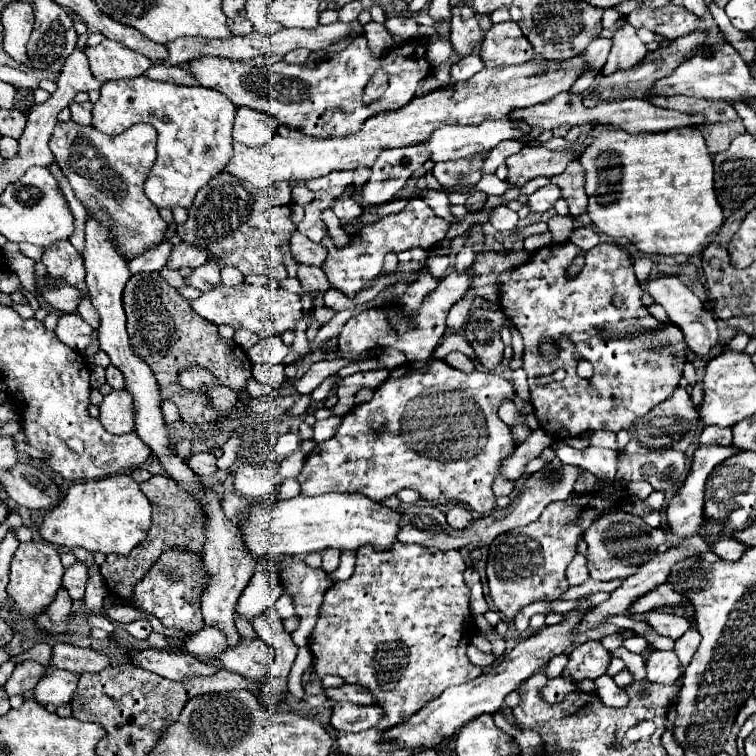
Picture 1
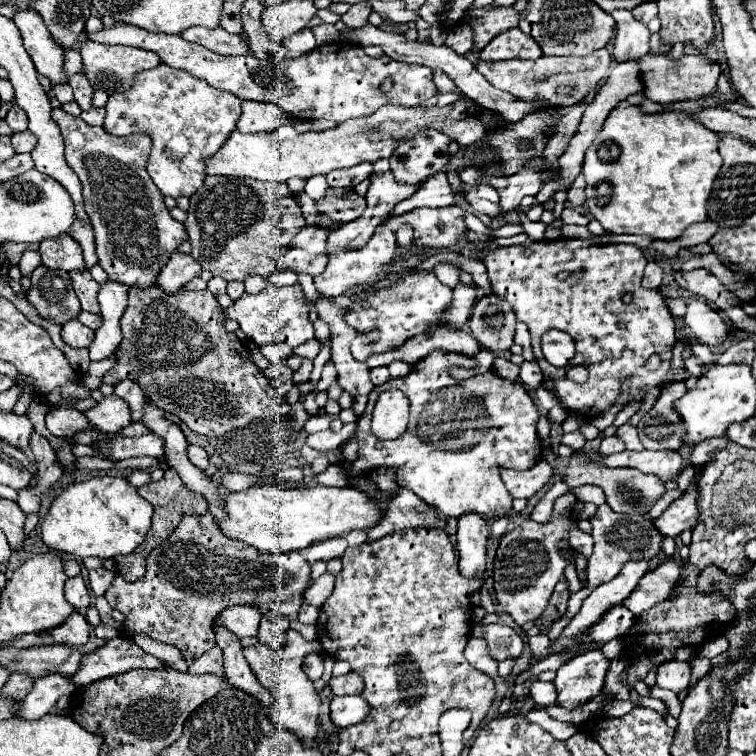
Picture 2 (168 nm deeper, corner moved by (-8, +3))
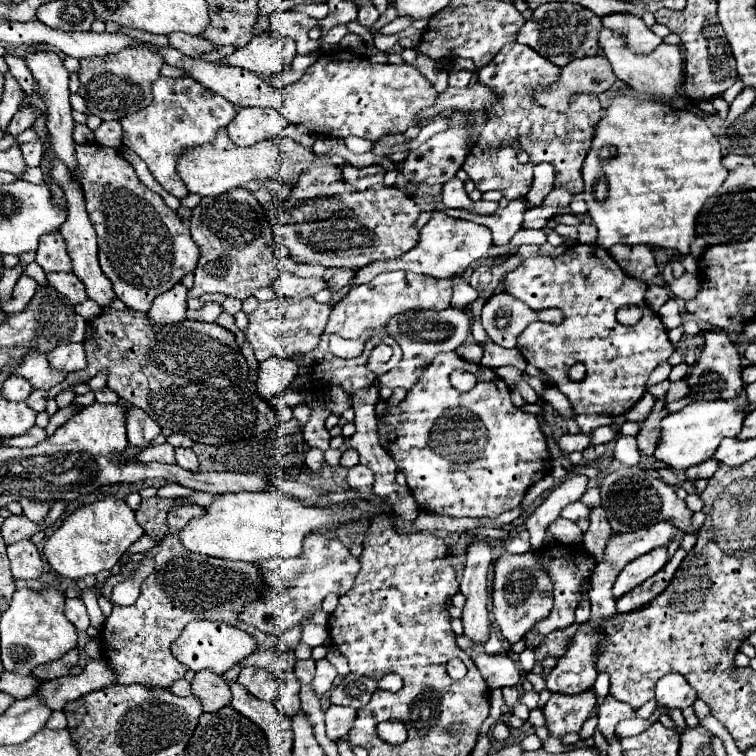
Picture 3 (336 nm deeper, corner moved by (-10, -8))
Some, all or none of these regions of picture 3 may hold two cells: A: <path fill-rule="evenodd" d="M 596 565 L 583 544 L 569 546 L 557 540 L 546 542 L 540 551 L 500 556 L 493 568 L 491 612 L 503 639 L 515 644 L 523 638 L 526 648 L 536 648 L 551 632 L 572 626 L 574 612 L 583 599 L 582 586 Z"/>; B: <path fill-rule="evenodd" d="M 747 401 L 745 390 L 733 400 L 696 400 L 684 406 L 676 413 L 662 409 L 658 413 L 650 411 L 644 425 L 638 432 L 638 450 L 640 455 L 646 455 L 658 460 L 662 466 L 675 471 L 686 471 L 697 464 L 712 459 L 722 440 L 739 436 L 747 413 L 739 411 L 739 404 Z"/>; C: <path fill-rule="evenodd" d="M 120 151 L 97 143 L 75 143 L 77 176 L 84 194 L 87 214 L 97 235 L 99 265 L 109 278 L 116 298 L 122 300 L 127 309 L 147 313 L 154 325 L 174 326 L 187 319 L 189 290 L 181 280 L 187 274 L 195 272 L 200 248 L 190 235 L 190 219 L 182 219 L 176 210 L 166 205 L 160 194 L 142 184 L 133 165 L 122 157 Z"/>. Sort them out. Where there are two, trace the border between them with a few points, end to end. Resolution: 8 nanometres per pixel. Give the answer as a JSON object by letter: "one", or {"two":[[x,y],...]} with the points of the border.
{"A":{"two":[[539,551],[540,566],[551,580],[553,602],[549,613],[523,637]]},"B":{"two":[[669,413],[659,422],[659,437],[652,457]]},"C":{"two":[[180,283],[175,283],[169,289],[160,293],[152,301],[147,313]]}}

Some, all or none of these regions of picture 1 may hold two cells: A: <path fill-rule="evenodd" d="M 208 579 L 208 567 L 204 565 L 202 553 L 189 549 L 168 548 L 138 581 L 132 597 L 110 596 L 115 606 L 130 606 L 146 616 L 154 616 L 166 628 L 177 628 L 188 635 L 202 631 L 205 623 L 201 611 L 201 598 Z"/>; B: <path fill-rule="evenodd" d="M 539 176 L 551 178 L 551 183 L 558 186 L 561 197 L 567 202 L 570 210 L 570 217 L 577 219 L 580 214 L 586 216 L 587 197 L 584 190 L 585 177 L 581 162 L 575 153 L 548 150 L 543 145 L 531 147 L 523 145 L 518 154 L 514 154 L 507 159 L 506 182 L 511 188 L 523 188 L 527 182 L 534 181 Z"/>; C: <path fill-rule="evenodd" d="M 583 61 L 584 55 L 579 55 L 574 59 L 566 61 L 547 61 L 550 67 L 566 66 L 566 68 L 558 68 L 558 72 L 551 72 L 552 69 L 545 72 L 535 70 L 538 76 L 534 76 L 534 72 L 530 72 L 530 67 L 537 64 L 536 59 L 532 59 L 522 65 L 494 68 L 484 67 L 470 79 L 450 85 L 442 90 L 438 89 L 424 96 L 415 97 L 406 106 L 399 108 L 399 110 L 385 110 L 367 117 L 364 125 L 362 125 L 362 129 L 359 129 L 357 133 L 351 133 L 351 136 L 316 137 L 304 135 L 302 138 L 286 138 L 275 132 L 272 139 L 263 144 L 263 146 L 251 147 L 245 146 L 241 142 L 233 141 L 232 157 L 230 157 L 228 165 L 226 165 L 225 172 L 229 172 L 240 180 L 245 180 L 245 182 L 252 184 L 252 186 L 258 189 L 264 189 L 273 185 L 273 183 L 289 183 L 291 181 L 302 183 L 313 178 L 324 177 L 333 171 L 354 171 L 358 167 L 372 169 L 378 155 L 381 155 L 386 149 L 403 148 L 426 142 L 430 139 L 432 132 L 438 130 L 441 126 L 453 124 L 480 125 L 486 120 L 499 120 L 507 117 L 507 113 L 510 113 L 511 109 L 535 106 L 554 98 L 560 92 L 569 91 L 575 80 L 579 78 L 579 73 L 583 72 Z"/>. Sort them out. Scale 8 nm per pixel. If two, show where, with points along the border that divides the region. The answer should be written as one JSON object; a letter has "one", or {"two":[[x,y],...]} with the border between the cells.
{"A":"one","B":{"two":[[577,157],[564,169],[551,179]]},"C":"one"}

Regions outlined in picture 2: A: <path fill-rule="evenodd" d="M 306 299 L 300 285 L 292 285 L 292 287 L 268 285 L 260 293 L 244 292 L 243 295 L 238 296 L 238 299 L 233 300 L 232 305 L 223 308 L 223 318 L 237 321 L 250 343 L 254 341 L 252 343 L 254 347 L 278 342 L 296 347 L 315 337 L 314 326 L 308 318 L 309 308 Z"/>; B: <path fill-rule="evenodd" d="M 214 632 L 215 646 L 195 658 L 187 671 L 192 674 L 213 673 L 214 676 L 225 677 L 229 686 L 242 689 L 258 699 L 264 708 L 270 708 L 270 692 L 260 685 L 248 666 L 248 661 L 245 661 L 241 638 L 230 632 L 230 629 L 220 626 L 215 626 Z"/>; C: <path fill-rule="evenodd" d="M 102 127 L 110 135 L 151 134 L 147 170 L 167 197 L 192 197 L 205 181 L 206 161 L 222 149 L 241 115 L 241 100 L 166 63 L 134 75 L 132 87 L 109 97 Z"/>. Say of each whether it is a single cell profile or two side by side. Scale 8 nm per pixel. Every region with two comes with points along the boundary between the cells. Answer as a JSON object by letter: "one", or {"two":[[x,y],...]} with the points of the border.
{"A":"one","B":{"two":[[215,646],[222,652],[222,673],[225,676]]},"C":"one"}

